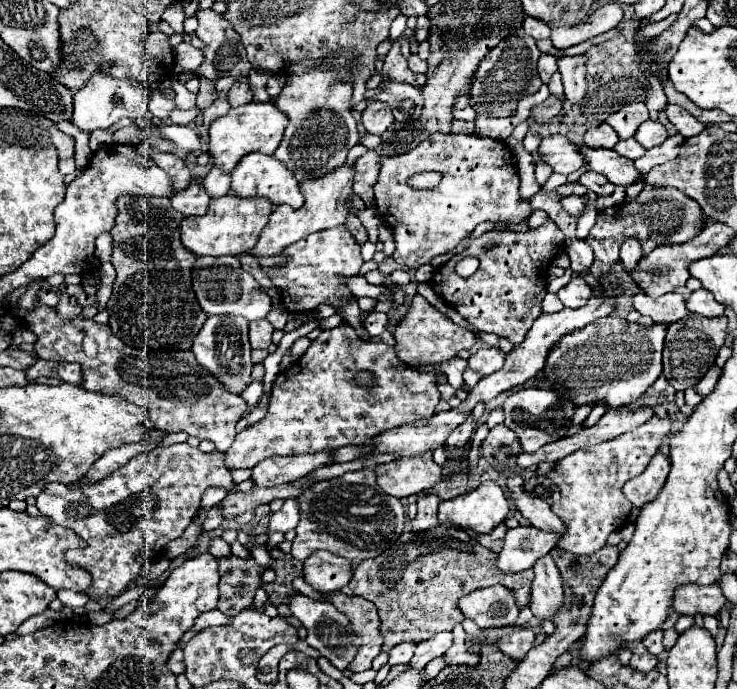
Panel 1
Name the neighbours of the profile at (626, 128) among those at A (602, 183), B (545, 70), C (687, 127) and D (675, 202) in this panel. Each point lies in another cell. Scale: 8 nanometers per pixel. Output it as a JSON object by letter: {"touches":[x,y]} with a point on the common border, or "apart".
{"A":"apart","B":"apart","C":"apart","D":"apart"}

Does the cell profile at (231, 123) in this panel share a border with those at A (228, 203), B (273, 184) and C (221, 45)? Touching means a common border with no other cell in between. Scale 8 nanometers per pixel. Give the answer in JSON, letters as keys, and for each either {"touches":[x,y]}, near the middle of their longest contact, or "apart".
{"A":"apart","B":{"touches":[250,153]},"C":"apart"}

